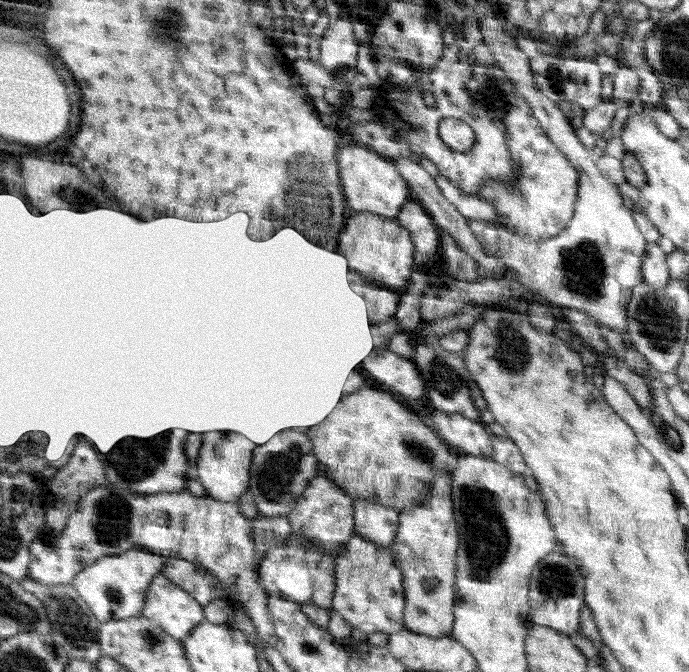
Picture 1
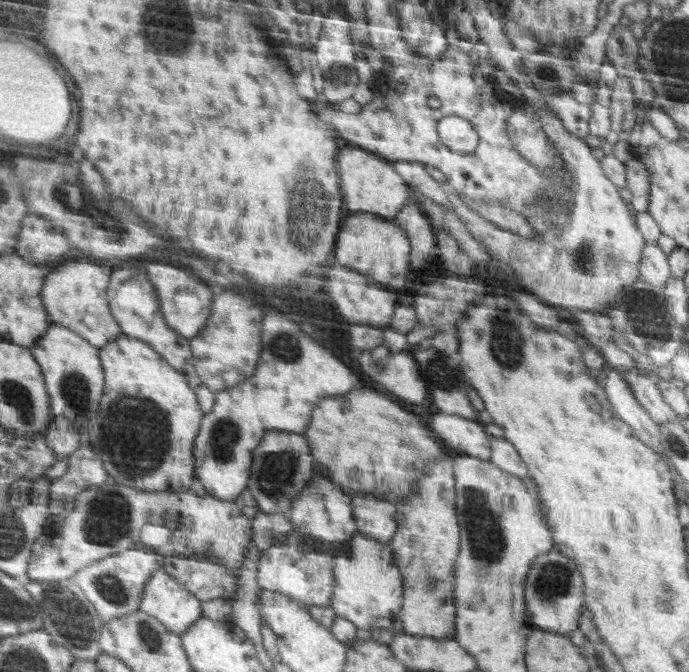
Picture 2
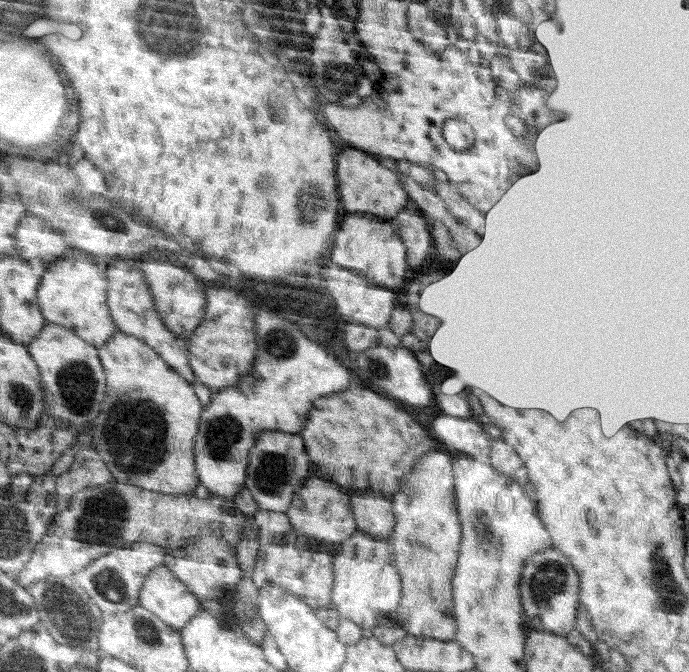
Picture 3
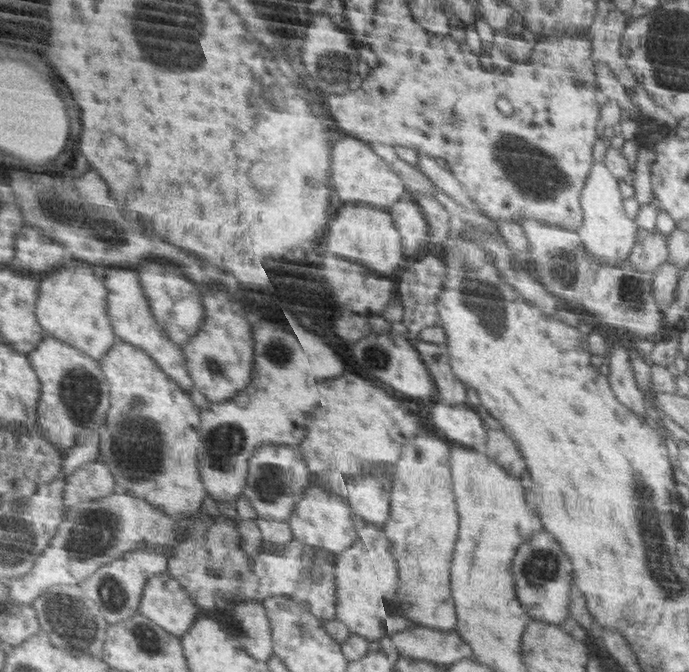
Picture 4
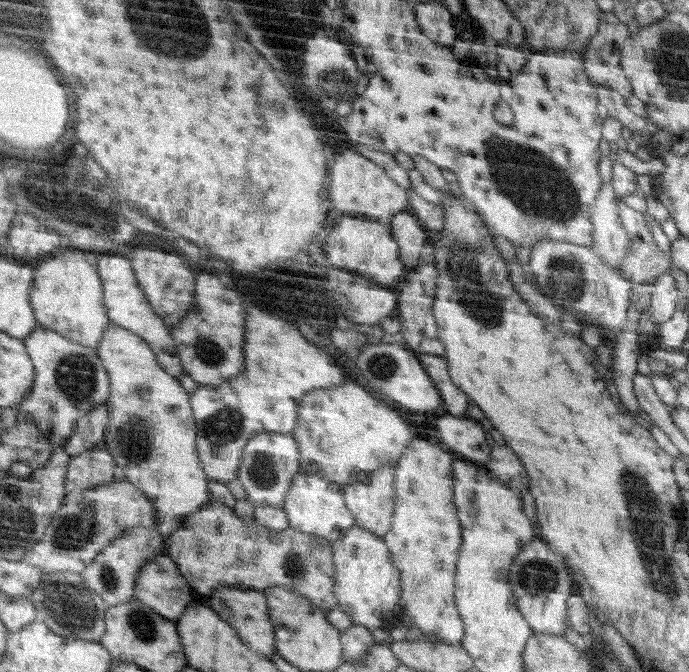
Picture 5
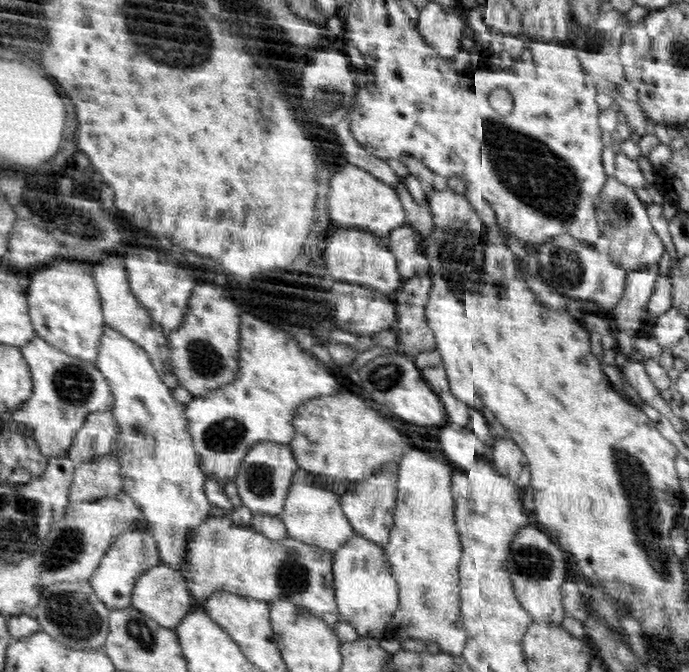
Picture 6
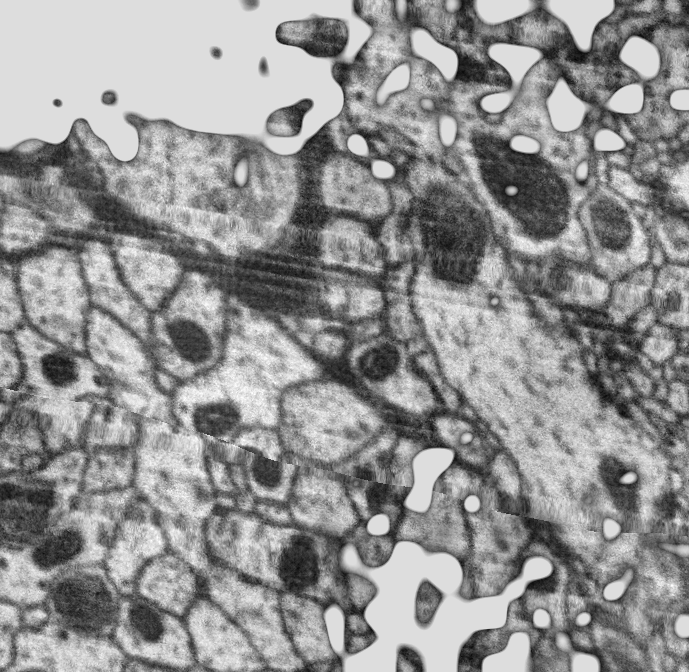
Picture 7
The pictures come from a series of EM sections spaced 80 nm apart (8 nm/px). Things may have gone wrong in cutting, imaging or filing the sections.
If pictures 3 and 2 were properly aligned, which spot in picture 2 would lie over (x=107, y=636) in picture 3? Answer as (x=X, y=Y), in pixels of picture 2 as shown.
(x=107, y=636)

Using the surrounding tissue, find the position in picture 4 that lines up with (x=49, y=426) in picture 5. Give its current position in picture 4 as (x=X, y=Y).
(x=52, y=438)

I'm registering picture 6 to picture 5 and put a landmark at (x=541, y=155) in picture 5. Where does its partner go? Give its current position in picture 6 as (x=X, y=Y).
(x=541, y=143)

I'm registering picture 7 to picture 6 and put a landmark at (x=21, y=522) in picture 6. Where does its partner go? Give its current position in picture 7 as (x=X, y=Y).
(x=30, y=512)

